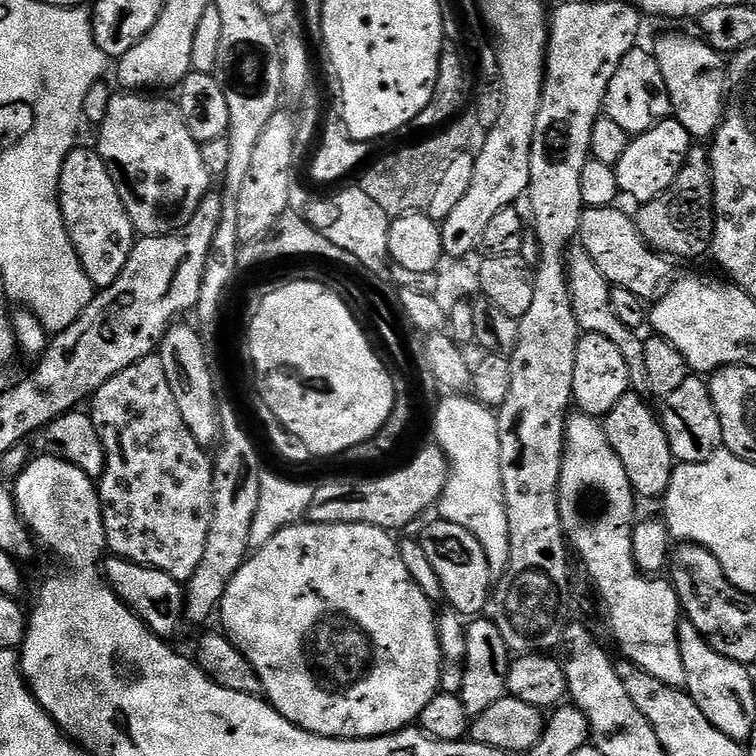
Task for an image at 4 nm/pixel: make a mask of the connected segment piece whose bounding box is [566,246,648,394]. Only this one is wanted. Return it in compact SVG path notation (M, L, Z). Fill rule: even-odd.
M579 246L573 247L569 251L566 257L566 267L570 286L570 302L574 306L574 316L578 318L581 333L597 332L610 338L610 342L614 342L614 346L618 346L618 350L622 350L622 358L626 358L632 379L632 388L641 394L647 393L648 379L646 378L644 340L641 337L636 337L639 335L633 329L627 328L622 322L622 318L618 318L618 314L614 314L613 285L608 283L602 270L598 270L598 266L594 266L594 258L590 258L590 254L586 254L586 250Z

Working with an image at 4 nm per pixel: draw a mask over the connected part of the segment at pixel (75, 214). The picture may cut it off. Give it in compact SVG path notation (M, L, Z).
M83 146L73 148L62 166L59 198L68 237L78 254L78 262L82 262L82 270L86 270L86 278L90 278L93 289L110 287L118 278L118 274L122 274L130 258L130 250L138 239L138 233L132 227L130 214L126 214L126 206L118 194L118 186L114 186L114 178L110 178L110 170L106 170L106 162L101 158L99 151L92 149L91 152Z

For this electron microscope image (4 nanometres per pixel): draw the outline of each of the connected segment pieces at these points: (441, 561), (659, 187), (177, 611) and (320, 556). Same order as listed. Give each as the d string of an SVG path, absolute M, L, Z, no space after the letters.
M433 518L418 536L422 550L426 552L435 574L441 579L444 600L451 611L459 612L465 618L476 618L489 607L494 591L494 573L482 550L482 542L462 526Z
M675 118L663 120L649 132L629 139L626 154L622 154L622 158L614 166L620 191L626 191L632 197L638 198L640 205L658 198L678 178L688 151L693 147L693 136Z
M109 555L102 564L102 575L108 584L114 590L114 594L118 594L118 598L127 608L132 611L147 628L161 638L173 638L180 632L180 627L185 627L184 618L184 598L186 588L181 581L170 578L170 574L166 574L162 570L154 570L150 566L142 566L130 562L121 556Z
M311 522L292 524L289 528L283 528L278 534L274 534L274 538L270 538L270 542L266 542L266 546L255 549L245 560L244 565L240 567L238 574L234 574L234 578L230 578L230 586L226 586L226 594L222 601L222 613L224 612L222 631L224 635L252 663L254 670L258 670L258 678L264 687L263 695L268 703L275 708L276 712L285 716L291 724L296 724L307 732L313 732L315 736L330 736L334 740L373 740L376 736L390 736L393 732L402 732L405 728L415 725L419 721L422 710L426 710L426 705L430 703L430 698L434 698L437 692L440 691L440 665L443 664L444 659L440 653L440 642L438 640L438 630L436 629L438 612L433 602L428 600L426 594L416 585L409 570L406 570L406 565L400 557L397 541L392 541L392 536L391 531L375 528L369 524L313 524Z

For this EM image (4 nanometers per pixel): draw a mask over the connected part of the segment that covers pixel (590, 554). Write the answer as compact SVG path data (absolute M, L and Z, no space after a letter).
M569 415L564 461L558 486L560 524L564 527L564 539L568 541L571 551L575 555L577 552L584 559L584 568L588 571L601 602L604 603L604 612L608 615L608 632L620 647L619 655L646 670L646 674L654 674L658 682L666 682L666 686L684 688L686 666L682 666L682 650L678 638L682 619L680 599L667 579L645 576L634 562L632 515L636 512L636 503L638 497L632 490L630 478L626 478L626 466L622 466L618 454L614 454L608 444L603 423L594 416Z

